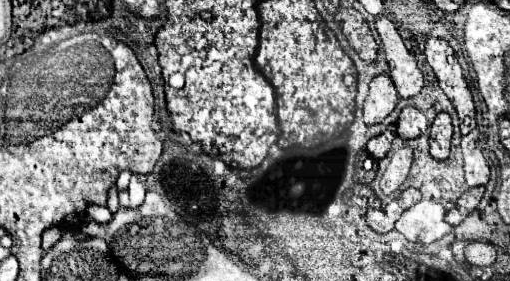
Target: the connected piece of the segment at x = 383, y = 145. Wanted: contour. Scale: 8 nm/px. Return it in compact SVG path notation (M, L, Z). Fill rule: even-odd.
M391 124L391 126L387 126L387 130L385 130L383 134L375 136L375 138L371 138L371 140L367 142L367 150L371 152L371 156L383 158L383 156L389 152L389 148L391 148L391 140L393 140L393 138L395 138L395 126Z

